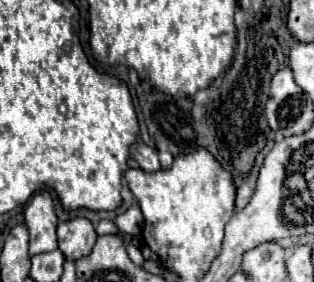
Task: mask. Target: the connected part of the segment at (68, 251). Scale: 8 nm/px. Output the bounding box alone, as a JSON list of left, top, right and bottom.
[57,217,97,261]

